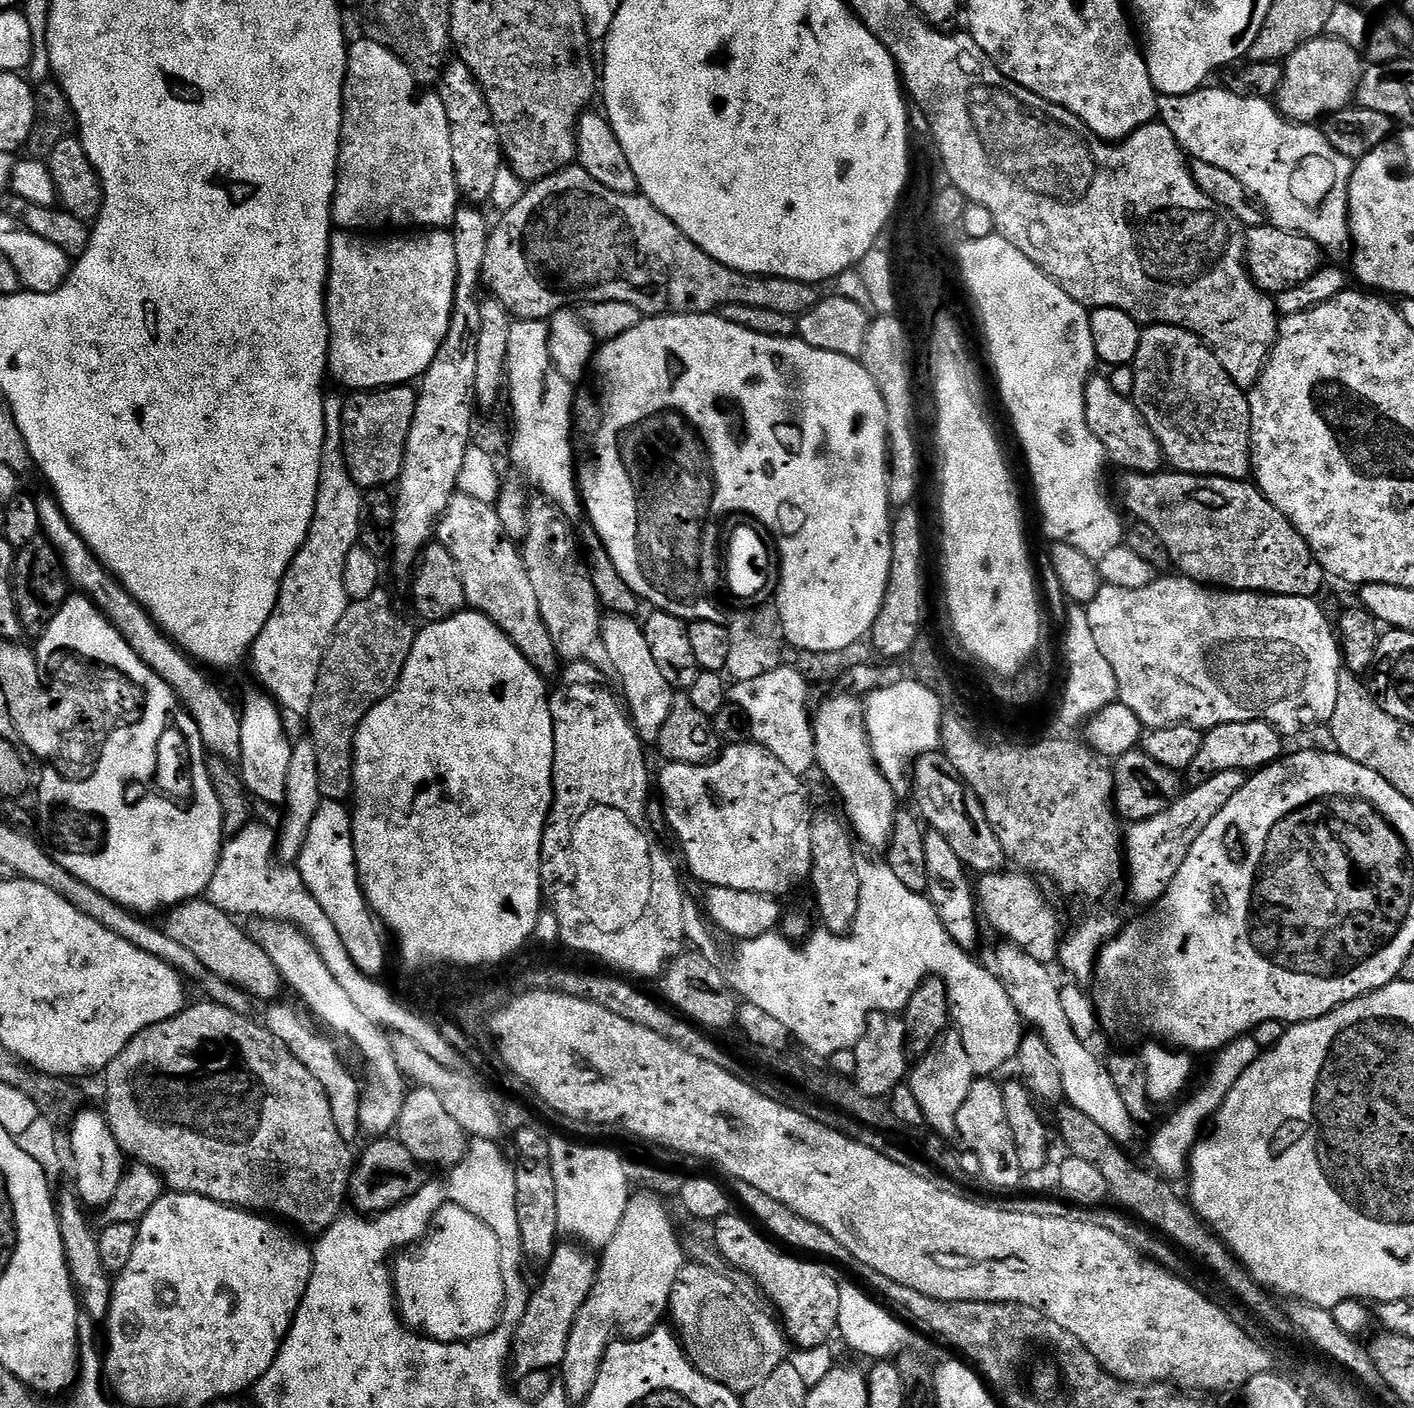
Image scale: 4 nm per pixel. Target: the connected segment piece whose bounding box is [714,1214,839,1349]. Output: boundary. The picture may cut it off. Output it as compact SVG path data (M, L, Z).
M729 1214L714 1221L714 1247L724 1257L725 1265L751 1276L755 1287L761 1288L772 1299L773 1306L780 1311L779 1319L782 1321L783 1331L791 1343L792 1340L796 1343L794 1345L797 1349L827 1345L831 1336L835 1337L838 1332L837 1278L832 1277L822 1265L815 1264L812 1261L815 1259L801 1258L781 1250L751 1219L740 1216Z

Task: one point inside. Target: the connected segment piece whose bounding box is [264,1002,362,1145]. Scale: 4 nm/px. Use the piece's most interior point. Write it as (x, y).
(294, 1028)

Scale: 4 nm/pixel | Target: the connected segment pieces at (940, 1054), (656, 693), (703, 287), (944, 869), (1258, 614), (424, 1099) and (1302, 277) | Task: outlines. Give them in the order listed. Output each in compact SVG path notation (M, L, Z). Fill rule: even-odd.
M949 1030L940 1035L925 1056L911 1065L906 1082L914 1090L914 1098L918 1098L918 1106L922 1106L925 1125L932 1127L931 1131L941 1138L952 1138L956 1136L958 1110L962 1110L962 1102L966 1102L966 1094L970 1094L975 1079L967 1044L962 1042L959 1032Z
M608 614L600 625L602 642L606 642L606 654L610 654L612 672L620 679L619 691L624 691L623 699L632 724L645 745L652 746L660 739L662 726L666 726L666 718L670 718L670 710L674 706L677 693L666 682L662 670L658 670L658 662L654 662L654 654L650 654L650 646L646 642L643 627L631 616Z
M579 166L563 168L561 172L550 174L546 178L535 181L531 186L525 187L522 198L514 202L514 206L503 209L500 221L495 221L494 227L488 234L488 245L486 246L486 262L482 264L482 284L487 295L491 299L502 302L511 316L517 320L543 320L547 321L554 313L562 308L573 306L595 306L606 302L626 302L634 306L645 317L649 316L707 316L719 313L721 308L728 304L738 306L754 306L762 310L775 310L777 314L790 314L797 318L810 311L818 299L817 289L806 282L787 280L777 276L747 276L733 268L727 268L722 262L718 262L706 250L702 250L662 210L658 210L646 199L643 194L631 196L630 194L618 194L614 190L606 190L602 182L594 182L590 174Z
M931 830L925 831L925 833L923 833L922 839L926 856L928 901L934 906L942 926L946 926L946 934L950 934L950 938L954 938L954 942L965 950L975 949L975 944L980 940L982 920L978 915L978 896L974 891L974 880L971 880L973 877L966 865L958 858L958 854L954 854L950 842L946 842L946 838L942 838L942 834Z
M1173 574L1153 580L1150 586L1142 590L1122 590L1118 586L1104 584L1098 594L1086 605L1090 631L1094 633L1094 642L1098 642L1098 650L1106 657L1106 662L1114 670L1114 678L1118 678L1120 691L1119 703L1130 706L1134 714L1138 714L1144 728L1161 728L1171 724L1192 724L1195 728L1207 730L1217 728L1230 722L1254 722L1261 720L1272 725L1277 732L1291 738L1295 732L1304 732L1315 724L1327 725L1334 714L1334 702L1338 702L1338 678L1342 671L1340 658L1340 642L1334 631L1333 621L1319 608L1317 601L1310 597L1292 597L1261 594L1259 592L1243 592L1217 590L1212 586L1201 586L1195 580L1181 574Z
M416 1086L405 1095L400 1117L396 1120L394 1136L402 1142L402 1146L406 1146L406 1150L410 1150L410 1154L414 1154L416 1160L433 1169L451 1170L468 1155L469 1137L462 1126L458 1126L454 1118L450 1118L446 1106L442 1106L440 1093L429 1088Z
M1265 222L1259 228L1249 228L1246 232L1246 263L1248 274L1261 292L1279 294L1294 286L1302 286L1325 263L1326 253L1310 238L1287 232Z

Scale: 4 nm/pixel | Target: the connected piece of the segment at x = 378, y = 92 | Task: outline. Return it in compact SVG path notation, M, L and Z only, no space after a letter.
M367 38L353 39L348 46L348 77L344 80L344 121L332 199L333 225L340 230L408 230L411 224L417 224L420 230L451 229L456 212L462 207L452 157L451 124L440 95L422 90L414 74L386 46Z

